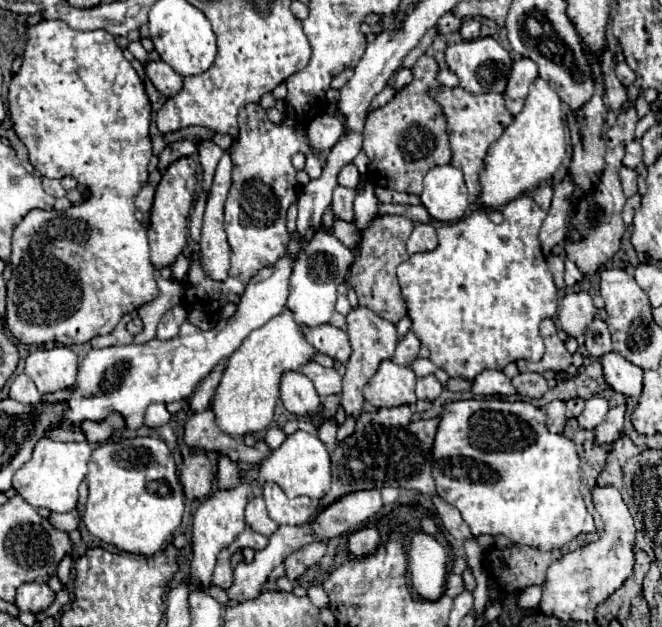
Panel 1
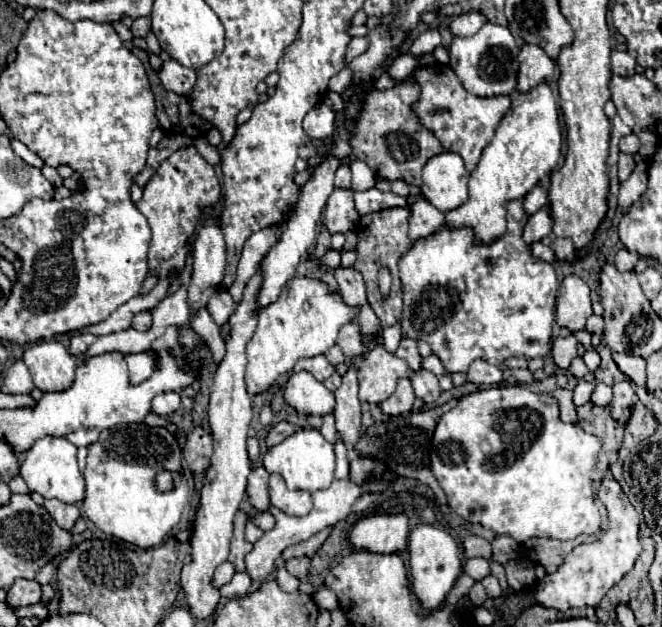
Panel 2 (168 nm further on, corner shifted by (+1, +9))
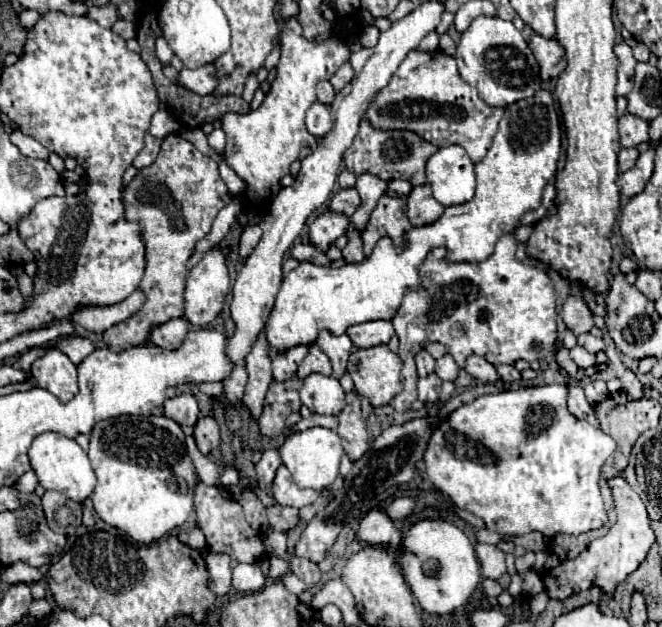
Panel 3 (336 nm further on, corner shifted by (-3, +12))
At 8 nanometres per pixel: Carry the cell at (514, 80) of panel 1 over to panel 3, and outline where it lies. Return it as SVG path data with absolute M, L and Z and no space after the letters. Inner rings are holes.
M533 34L531 40L529 40L529 48L531 48L533 56L537 58L539 76L541 76L543 82L547 82L551 78L557 78L565 70L565 66L567 66L565 52L555 38L547 40L539 34Z

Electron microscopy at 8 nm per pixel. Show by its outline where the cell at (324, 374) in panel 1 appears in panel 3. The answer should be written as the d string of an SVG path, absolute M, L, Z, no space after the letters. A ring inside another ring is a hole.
M313 344L309 348L309 354L305 356L305 360L299 364L299 370L297 370L297 378L305 378L313 372L319 372L323 376L331 376L331 360L327 358L327 354L317 346Z

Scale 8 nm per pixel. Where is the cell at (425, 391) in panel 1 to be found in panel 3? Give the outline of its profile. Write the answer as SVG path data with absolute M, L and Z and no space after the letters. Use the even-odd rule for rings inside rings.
M427 374L425 378L419 378L419 400L421 402L437 402L441 392L441 380L437 374Z

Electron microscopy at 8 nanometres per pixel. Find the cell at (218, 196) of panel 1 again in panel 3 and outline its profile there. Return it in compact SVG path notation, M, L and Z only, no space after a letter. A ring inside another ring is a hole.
M213 246L187 276L185 318L193 326L209 324L221 312L229 284L225 254L219 246Z

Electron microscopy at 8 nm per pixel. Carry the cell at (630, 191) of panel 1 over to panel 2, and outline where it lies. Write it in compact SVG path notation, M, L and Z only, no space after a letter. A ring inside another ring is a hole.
M619 153L619 163L617 163L617 167L619 167L619 181L625 181L625 179L631 175L631 171L633 171L633 167L635 167L635 161L633 161L631 155Z

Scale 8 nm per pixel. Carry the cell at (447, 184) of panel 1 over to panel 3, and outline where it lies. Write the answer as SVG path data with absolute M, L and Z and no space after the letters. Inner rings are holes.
M461 146L439 148L427 160L427 182L443 206L465 204L475 194L473 162Z

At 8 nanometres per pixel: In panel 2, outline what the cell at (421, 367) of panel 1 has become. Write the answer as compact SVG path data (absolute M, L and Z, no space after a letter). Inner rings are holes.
M429 355L429 357L425 357L425 359L423 359L423 369L431 371L435 377L445 375L445 367L443 367L443 363L441 363L441 359L439 359L437 355Z

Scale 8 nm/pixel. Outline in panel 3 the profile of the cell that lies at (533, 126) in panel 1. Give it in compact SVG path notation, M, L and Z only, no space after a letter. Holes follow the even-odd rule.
M539 90L535 96L507 106L487 156L475 164L477 190L471 202L449 206L437 222L407 232L407 248L401 254L397 254L391 238L383 238L363 264L331 268L301 262L283 278L275 306L265 324L271 356L301 344L315 344L321 330L341 336L353 324L391 320L405 290L419 284L417 268L433 246L445 246L447 258L453 262L487 260L497 240L503 236L505 226L519 226L521 216L539 206L543 186L555 178L559 154L561 128L549 90Z

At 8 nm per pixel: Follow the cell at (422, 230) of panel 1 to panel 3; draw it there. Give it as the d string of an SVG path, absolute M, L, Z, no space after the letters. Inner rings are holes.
M421 184L415 186L407 198L407 216L411 220L413 226L427 226L437 222L443 212L445 206L439 204L433 196L431 196L431 186L429 184Z

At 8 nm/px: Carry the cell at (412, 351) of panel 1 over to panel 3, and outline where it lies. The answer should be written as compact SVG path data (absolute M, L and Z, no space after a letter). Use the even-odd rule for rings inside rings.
M419 350L419 352L415 354L415 364L417 364L419 376L431 374L433 368L435 368L435 360L433 360L433 356L431 356L427 350Z

